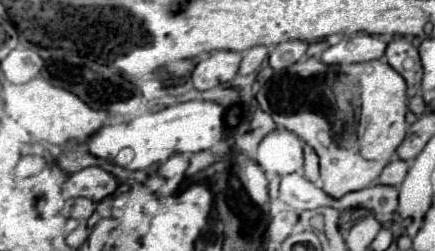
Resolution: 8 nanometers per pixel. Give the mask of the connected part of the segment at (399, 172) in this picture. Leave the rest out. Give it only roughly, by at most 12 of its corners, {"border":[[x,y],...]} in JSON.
{"border":[[396,159],[386,165],[378,181],[398,187],[408,173],[408,163]]}

